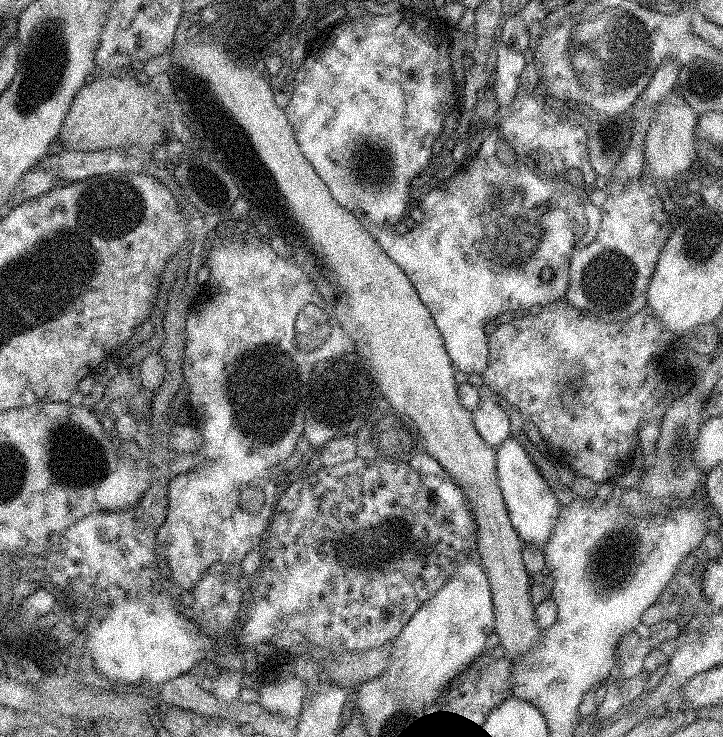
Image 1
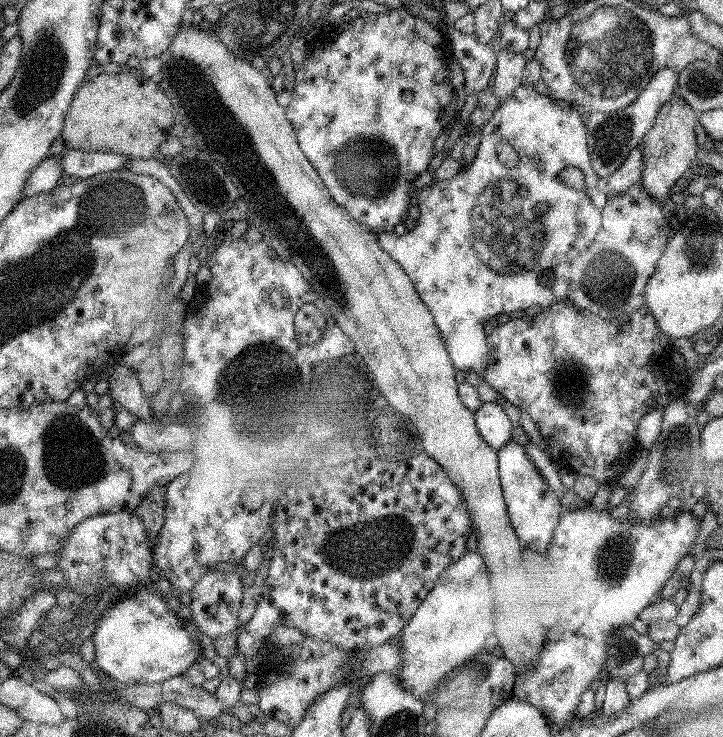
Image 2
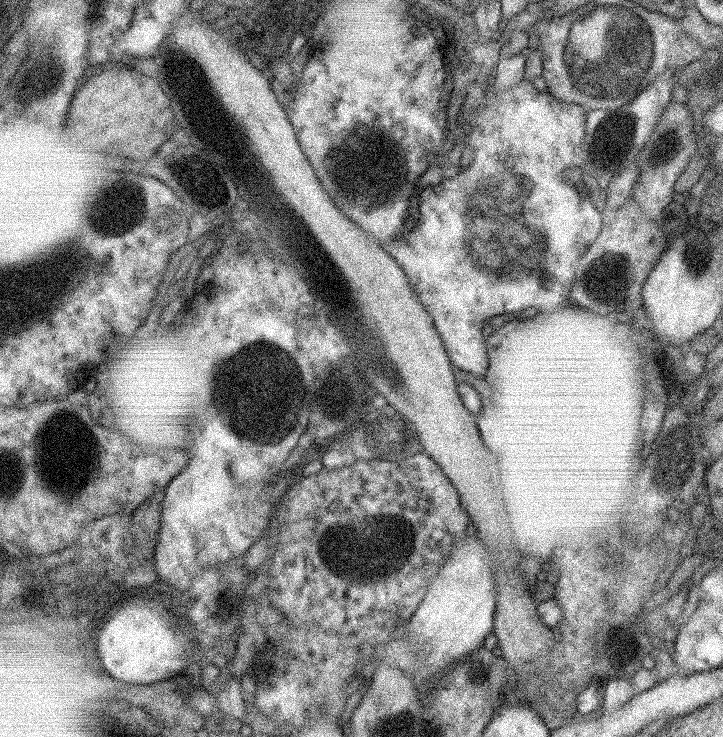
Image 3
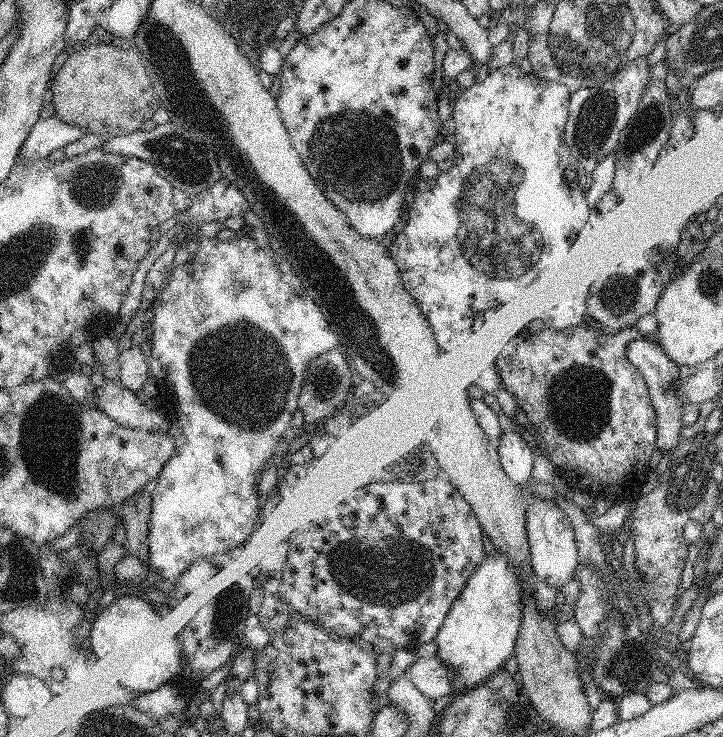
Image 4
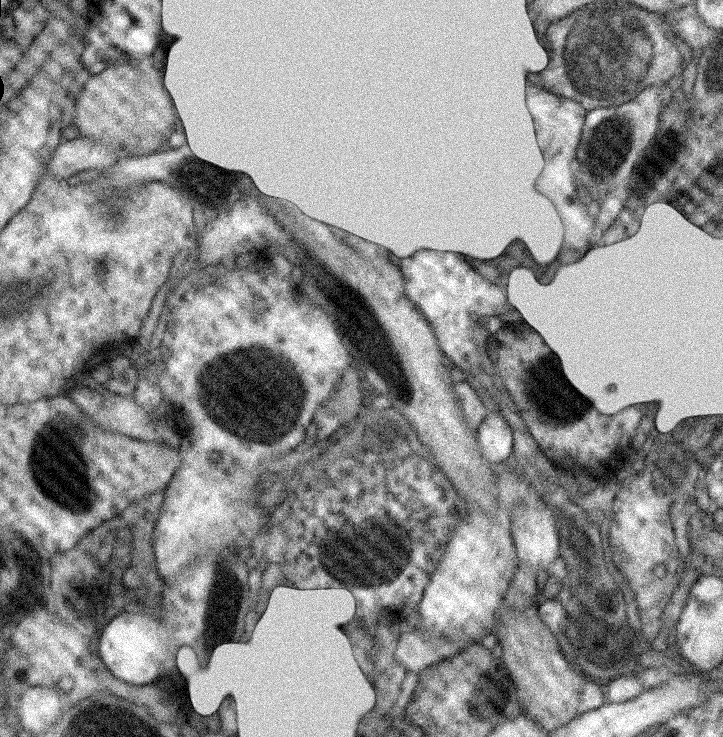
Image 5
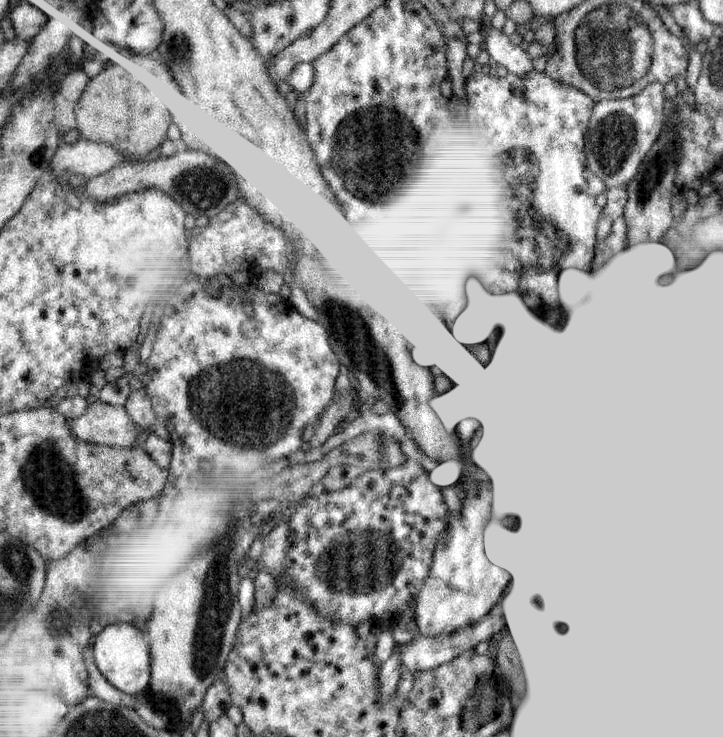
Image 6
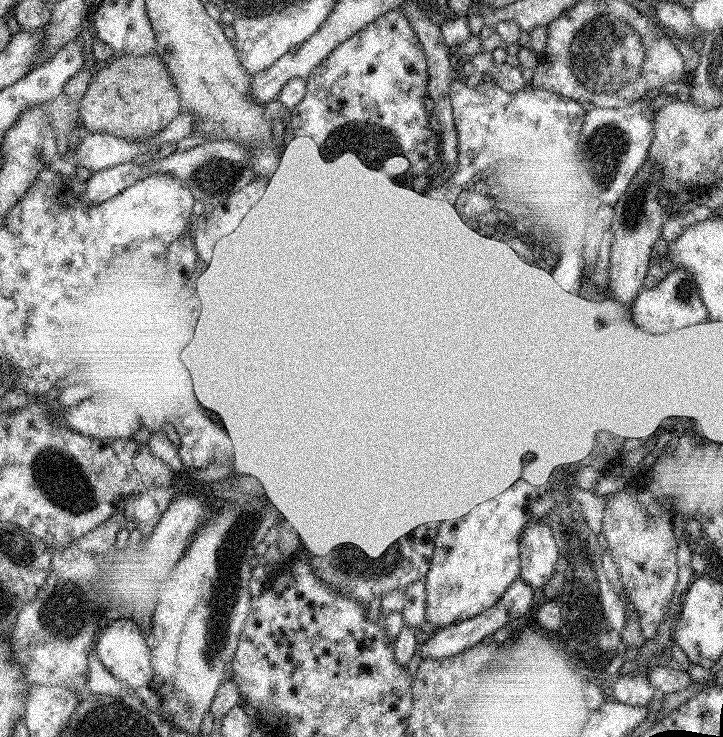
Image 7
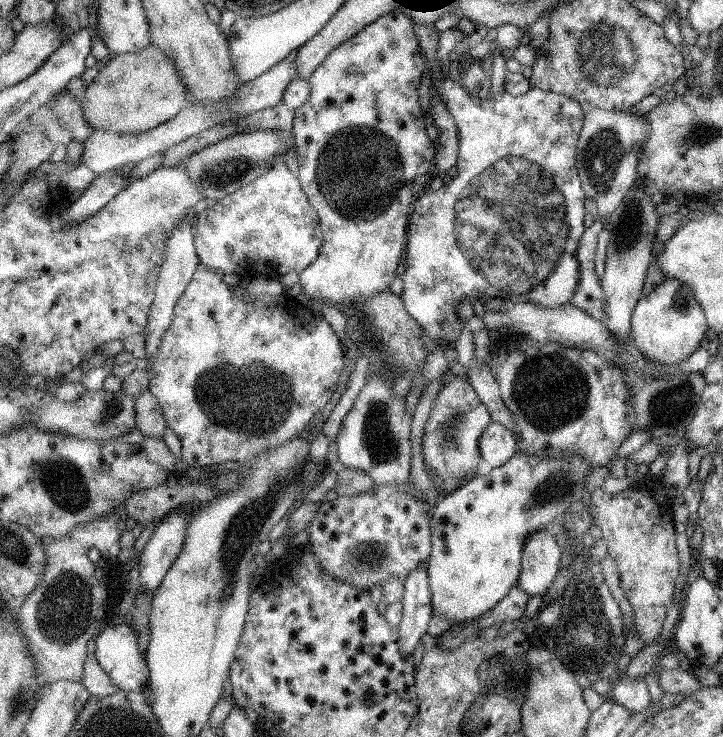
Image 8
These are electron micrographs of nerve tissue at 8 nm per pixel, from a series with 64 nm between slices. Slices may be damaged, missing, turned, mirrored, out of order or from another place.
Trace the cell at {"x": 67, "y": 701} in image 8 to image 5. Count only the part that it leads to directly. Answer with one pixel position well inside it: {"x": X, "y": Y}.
{"x": 37, "y": 707}

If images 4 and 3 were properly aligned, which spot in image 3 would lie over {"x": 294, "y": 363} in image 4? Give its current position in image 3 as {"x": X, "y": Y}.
{"x": 308, "y": 380}

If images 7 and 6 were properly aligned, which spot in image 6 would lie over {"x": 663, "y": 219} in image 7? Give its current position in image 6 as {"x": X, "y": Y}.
{"x": 670, "y": 211}

